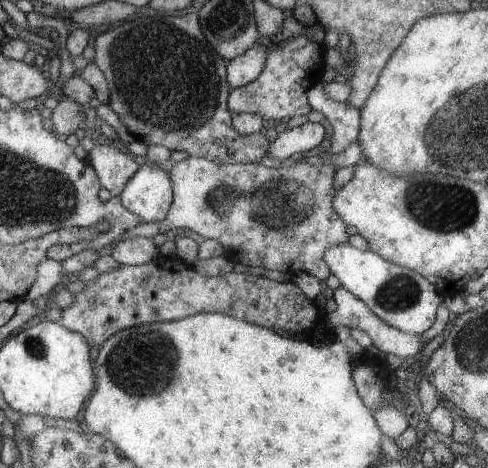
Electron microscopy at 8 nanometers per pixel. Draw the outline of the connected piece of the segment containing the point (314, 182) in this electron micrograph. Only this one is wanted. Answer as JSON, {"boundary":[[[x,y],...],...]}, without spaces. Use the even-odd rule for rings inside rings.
{"boundary":[[[188,157],[179,163],[174,163],[172,171],[170,171],[170,179],[172,179],[172,190],[173,190],[173,201],[170,205],[168,214],[162,219],[162,221],[154,221],[151,223],[143,223],[132,229],[126,231],[125,236],[135,237],[143,236],[148,238],[153,238],[158,234],[164,234],[167,231],[175,229],[189,229],[198,235],[201,235],[206,240],[214,239],[214,241],[219,241],[222,244],[222,247],[225,249],[246,249],[250,247],[252,253],[254,253],[254,264],[253,265],[262,265],[266,270],[278,270],[282,273],[285,273],[287,276],[292,277],[299,272],[305,272],[309,275],[312,275],[315,279],[320,281],[326,280],[329,275],[331,275],[328,265],[323,261],[324,251],[330,249],[332,245],[342,245],[342,243],[347,243],[349,234],[347,233],[347,226],[344,221],[338,216],[338,213],[334,211],[332,205],[332,199],[336,195],[336,191],[339,189],[334,187],[334,176],[337,173],[337,170],[332,165],[326,165],[326,163],[317,163],[316,165],[309,165],[304,160],[300,163],[285,162],[282,165],[273,164],[273,163],[242,163],[242,164],[226,164],[218,165],[214,161],[209,161],[204,157]]]}

